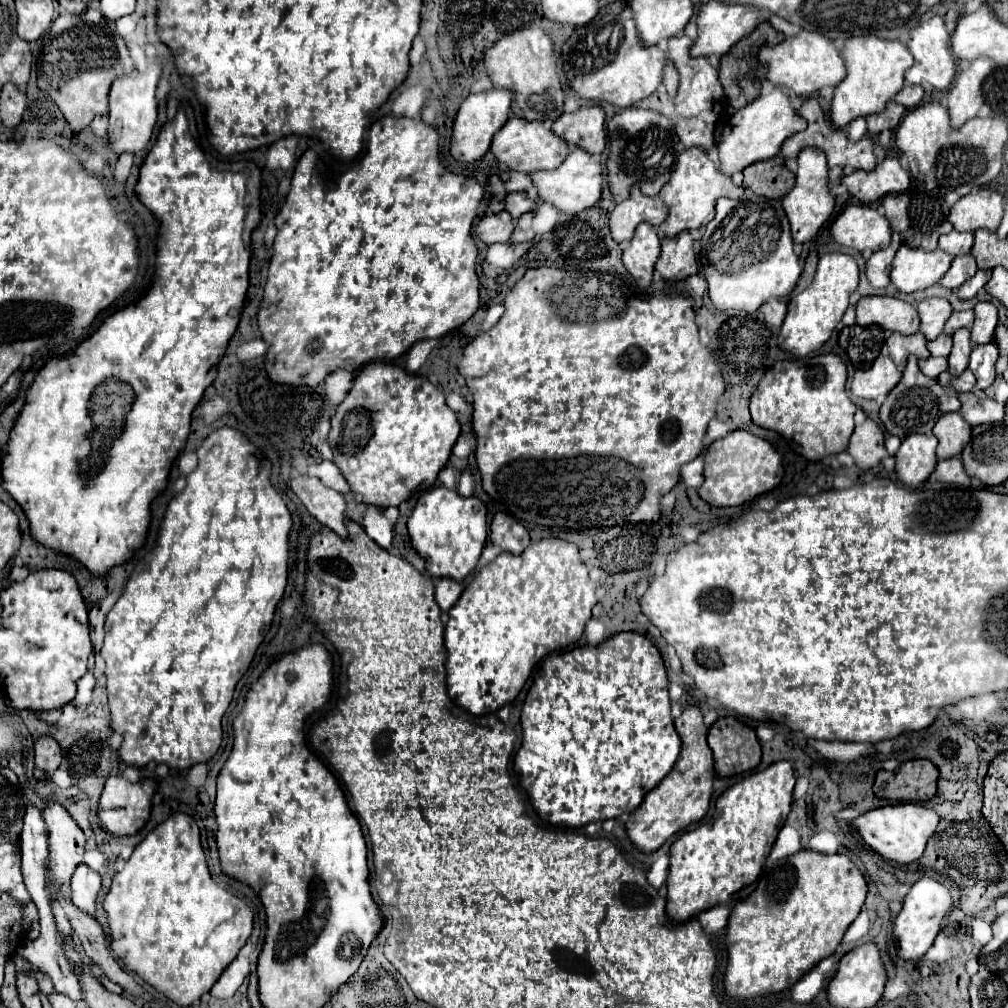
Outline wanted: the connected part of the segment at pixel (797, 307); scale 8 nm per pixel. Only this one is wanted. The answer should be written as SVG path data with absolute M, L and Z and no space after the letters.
M845 253L823 255L819 259L819 267L817 267L813 283L799 295L791 297L787 305L787 317L781 325L781 333L777 339L779 347L797 357L803 357L811 351L821 349L821 345L829 339L831 331L841 321L849 305L849 295L857 289L857 283L859 283L859 269L851 255L845 255Z

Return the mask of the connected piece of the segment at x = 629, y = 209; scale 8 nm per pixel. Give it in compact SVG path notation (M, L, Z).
M631 189L629 199L621 201L609 217L611 237L617 243L629 241L633 237L635 227L641 221L657 227L665 221L665 217L667 217L667 205L659 197L645 197L639 189Z

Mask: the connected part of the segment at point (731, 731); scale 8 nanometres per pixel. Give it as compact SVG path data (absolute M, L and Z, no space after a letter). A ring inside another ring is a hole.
M721 717L709 729L709 747L715 757L717 777L751 771L761 761L761 743L755 731L735 717Z

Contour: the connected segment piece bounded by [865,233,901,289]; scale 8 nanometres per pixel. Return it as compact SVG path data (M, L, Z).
M893 233L891 237L891 243L887 249L879 249L871 255L871 259L867 261L867 269L865 269L865 275L871 283L871 287L875 289L881 289L881 287L887 287L889 285L889 271L891 271L891 261L897 253L897 249L901 247L901 237L897 233Z

